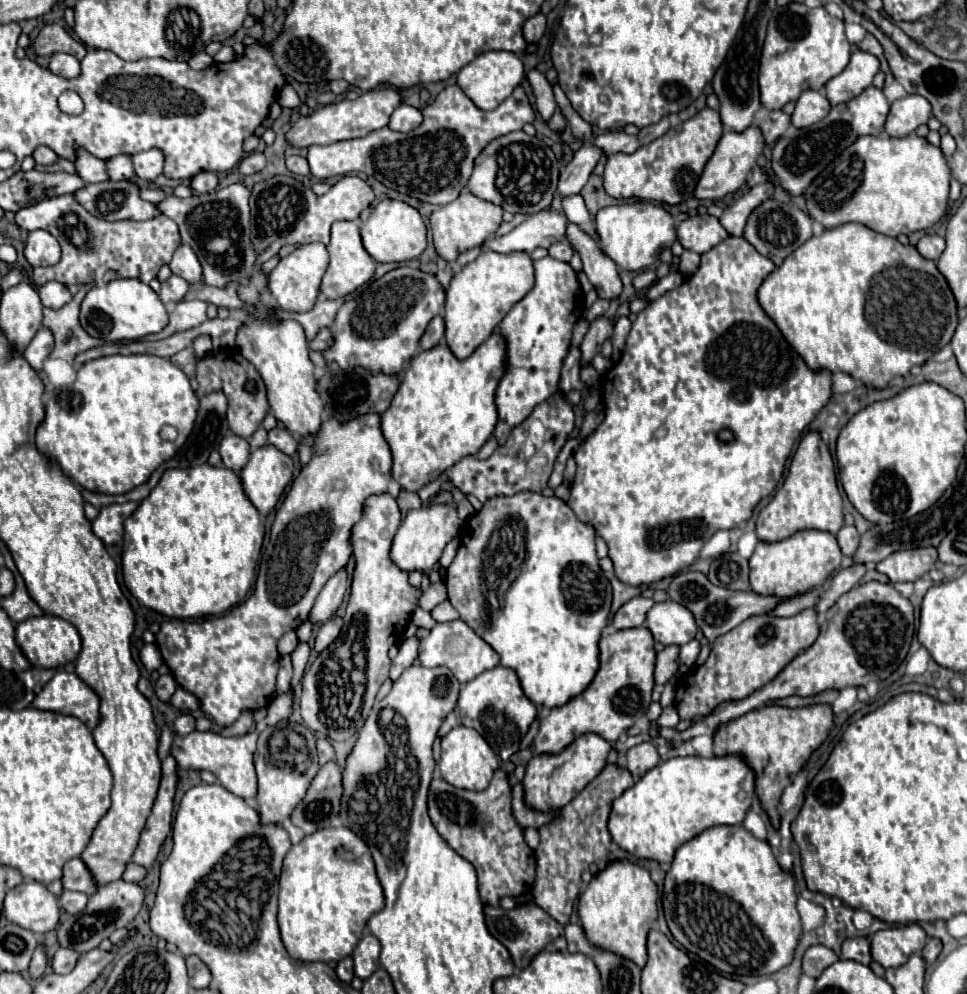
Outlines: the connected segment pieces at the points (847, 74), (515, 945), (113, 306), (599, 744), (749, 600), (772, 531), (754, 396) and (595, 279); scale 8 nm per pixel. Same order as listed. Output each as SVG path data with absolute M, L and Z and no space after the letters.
M854 51L846 69L826 83L826 99L830 105L848 103L852 97L858 97L866 87L872 85L878 69L880 63L874 55L866 51Z
M534 903L518 905L518 907L510 909L510 911L486 905L484 907L484 915L486 915L486 927L488 927L490 935L494 939L498 939L510 951L512 961L514 961L514 965L518 969L524 969L528 965L528 961L532 961L532 957L536 953L540 953L548 943L552 943L556 937L562 935L562 927L558 925L558 921L548 917L548 913L544 913Z
M114 279L106 285L96 285L86 293L80 309L80 323L92 337L110 343L134 341L164 329L168 325L168 313L150 285L142 283L140 279Z
M586 733L580 735L572 745L568 745L558 755L534 755L526 765L526 775L522 779L526 807L542 813L566 807L604 769L610 749L612 745L604 741L600 735Z
M686 571L686 573L674 575L666 593L672 601L684 605L694 615L698 629L704 633L704 637L708 641L714 641L716 637L728 633L730 629L734 629L736 625L740 625L744 619L748 619L752 615L768 613L780 601L776 597L762 597L752 591L742 593L742 591L730 591L724 587L716 587L708 581L708 577L704 573L698 573L698 571Z
M806 433L792 457L784 485L776 491L776 495L756 519L756 535L764 543L776 543L804 529L820 529L836 535L842 525L842 497L836 485L836 473L830 451L826 443L822 443L818 433Z
M728 237L720 245L712 247L702 255L702 263L694 275L690 275L680 287L666 291L658 299L654 299L644 311L640 311L632 323L632 329L626 337L626 345L620 361L606 373L602 383L604 397L604 421L600 427L590 433L578 451L574 453L578 471L574 483L570 487L568 505L576 513L576 517L588 525L594 525L596 535L600 535L608 545L608 555L614 563L614 573L622 583L628 585L648 585L658 579L670 577L680 569L686 569L700 555L706 541L718 529L734 529L752 517L754 507L760 499L768 497L784 471L784 465L794 449L794 443L802 437L804 429L816 419L818 411L832 397L832 373L830 371L810 371L804 359L786 343L780 329L774 321L762 311L756 301L756 291L766 279L768 273L774 271L774 263L768 257L762 257L744 241L742 237Z
M568 223L566 239L572 245L572 249L578 251L584 263L584 273L596 287L598 297L616 299L622 293L624 285L620 281L616 265L608 257L604 257L604 253L600 253L598 243L588 233L584 233L576 223Z

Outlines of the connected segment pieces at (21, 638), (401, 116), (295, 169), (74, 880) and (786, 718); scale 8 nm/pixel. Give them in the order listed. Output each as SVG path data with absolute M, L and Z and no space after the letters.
M40 615L40 617L30 617L22 623L16 625L16 643L26 655L26 659L34 667L46 667L46 669L62 669L66 663L72 663L82 647L82 639L78 629L56 615Z
M400 105L400 107L392 113L388 127L390 127L392 131L410 133L410 131L414 131L420 123L422 123L422 113L420 113L420 109L414 109L414 107L410 107L410 105Z
M290 155L290 157L286 157L286 167L292 171L292 173L296 173L296 175L308 175L310 171L308 171L308 161L304 159L304 157L300 157L300 155Z
M76 857L76 859L70 859L66 865L64 865L64 875L62 875L62 885L64 889L70 889L70 891L82 891L86 895L92 895L96 891L96 883L90 875L90 871L86 869L86 865Z
M812 705L802 709L786 707L760 707L730 723L720 725L714 733L714 755L740 755L756 775L756 791L762 807L766 809L774 829L780 827L778 803L784 789L792 783L792 777L806 765L810 755L824 743L834 723L832 709L828 705Z

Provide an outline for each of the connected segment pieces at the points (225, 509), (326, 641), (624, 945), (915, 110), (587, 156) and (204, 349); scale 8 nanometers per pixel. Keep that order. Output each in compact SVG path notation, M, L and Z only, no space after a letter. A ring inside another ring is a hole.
M208 463L188 469L168 469L132 517L124 521L124 583L142 605L166 617L200 619L222 615L240 603L250 591L264 536L264 523L256 507L244 495L240 477L234 471L226 467L210 467Z
M332 617L326 625L322 625L316 635L316 641L314 641L314 651L316 653L324 651L338 637L340 629L342 629L342 617Z
M614 861L610 863L604 871L600 871L586 887L586 891L580 895L578 899L578 917L582 923L582 929L586 933L586 939L590 941L590 945L604 949L604 951L612 951L624 959L634 961L638 967L646 965L646 937L648 931L652 929L656 917L658 917L658 889L654 885L654 881L650 879L650 873L634 863L628 861Z
M906 95L890 105L884 129L892 139L902 139L914 133L916 127L928 123L930 115L930 103L922 95Z
M590 143L582 145L574 153L572 161L560 173L558 187L556 187L556 199L566 199L566 197L572 197L572 195L578 195L582 191L582 187L586 185L588 177L592 175L600 157L602 157L600 149L596 149Z
M200 335L200 337L194 339L194 353L196 353L198 359L206 357L210 351L212 351L212 341L210 339L206 339L204 335Z

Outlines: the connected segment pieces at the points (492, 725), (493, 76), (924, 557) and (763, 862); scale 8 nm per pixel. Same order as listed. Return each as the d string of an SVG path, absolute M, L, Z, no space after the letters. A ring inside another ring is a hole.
M502 665L488 669L474 677L470 683L466 683L460 689L456 709L462 725L476 729L494 749L494 753L502 757L502 761L506 761L512 753L518 751L522 737L526 735L530 723L536 719L536 705L524 695L516 671Z
M488 51L478 55L472 63L468 63L458 73L458 87L468 95L468 99L480 107L482 111L496 109L504 99L512 95L512 91L522 83L524 79L524 67L518 55L508 51Z
M916 547L916 549L904 549L888 555L884 561L876 563L876 571L888 575L890 583L900 581L916 581L924 573L928 573L938 555L934 547Z
M742 825L710 827L676 851L664 879L662 907L672 937L686 951L732 975L768 975L790 965L802 935L792 875L778 867L770 845L756 839Z

